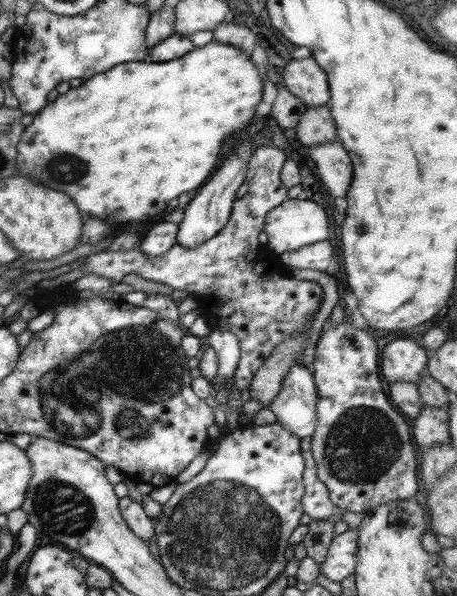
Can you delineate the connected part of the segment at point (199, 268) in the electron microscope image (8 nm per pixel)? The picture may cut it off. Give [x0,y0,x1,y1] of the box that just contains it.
[76,147,323,391]

